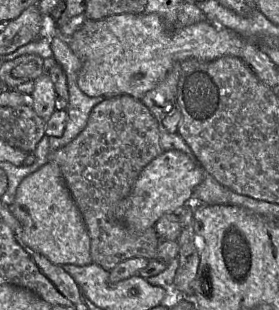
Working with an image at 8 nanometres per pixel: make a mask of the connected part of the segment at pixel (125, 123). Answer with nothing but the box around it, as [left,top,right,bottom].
[49,95,163,272]

